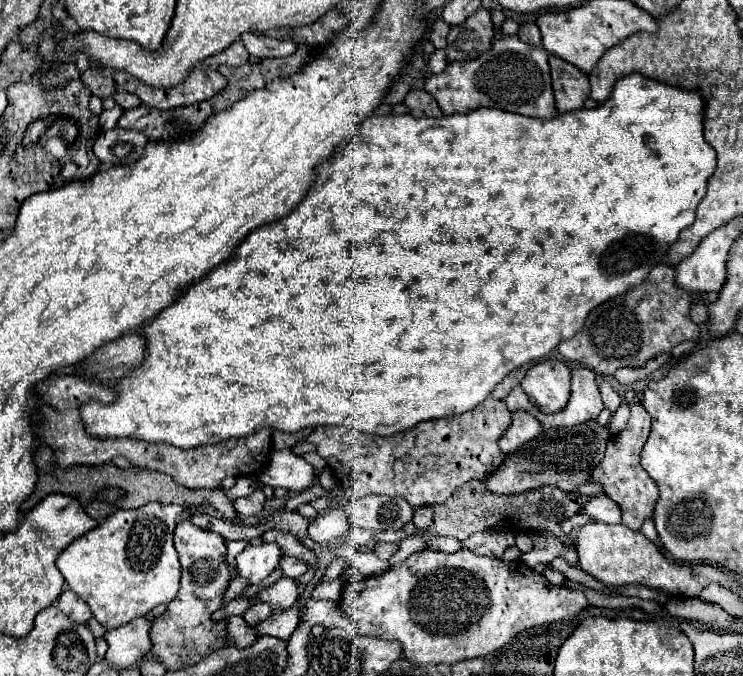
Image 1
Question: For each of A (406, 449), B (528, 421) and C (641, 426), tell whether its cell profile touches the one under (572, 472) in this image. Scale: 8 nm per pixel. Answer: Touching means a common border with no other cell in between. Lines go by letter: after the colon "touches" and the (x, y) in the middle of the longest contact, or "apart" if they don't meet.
A: touches (496, 468)
B: touches (526, 444)
C: touches (602, 458)

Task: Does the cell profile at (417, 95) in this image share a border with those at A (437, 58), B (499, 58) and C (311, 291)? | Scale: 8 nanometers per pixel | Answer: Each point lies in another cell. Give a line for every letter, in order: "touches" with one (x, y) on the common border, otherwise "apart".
A: apart
B: touches (434, 99)
C: touches (424, 116)

